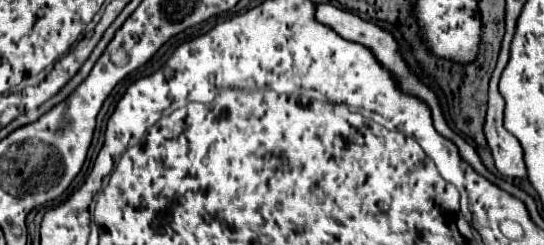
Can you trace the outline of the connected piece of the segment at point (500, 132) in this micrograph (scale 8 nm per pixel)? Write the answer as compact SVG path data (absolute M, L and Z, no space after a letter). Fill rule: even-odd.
M499 58L495 72L491 74L491 80L489 80L489 102L487 102L483 132L488 147L491 148L497 170L503 176L523 178L527 174L525 162L523 162L523 148L519 140L513 134L509 134L503 126L503 104L505 102L497 90L497 82L499 82L499 76L505 64L507 64L507 58Z

